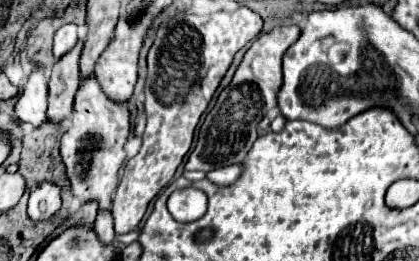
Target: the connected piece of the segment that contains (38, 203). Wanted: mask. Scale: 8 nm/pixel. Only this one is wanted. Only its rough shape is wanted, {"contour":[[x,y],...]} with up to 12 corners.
{"contour":[[41,183],[31,191],[27,215],[47,221],[61,209],[61,189]]}

